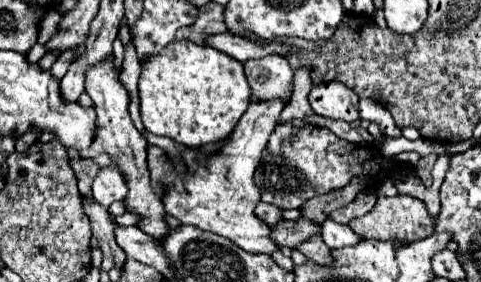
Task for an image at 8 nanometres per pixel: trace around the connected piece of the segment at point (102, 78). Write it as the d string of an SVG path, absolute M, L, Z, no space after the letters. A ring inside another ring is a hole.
M112 55L108 59L92 65L86 71L84 91L90 95L92 107L96 109L96 133L94 133L94 141L88 149L88 153L106 153L106 155L110 155L112 163L120 169L122 177L126 179L126 185L128 185L128 193L124 197L126 211L136 213L140 217L140 221L136 225L146 235L154 237L156 241L166 237L168 231L170 231L170 227L166 223L166 211L164 211L164 205L162 205L160 197L150 187L150 175L148 175L148 165L146 165L146 147L148 147L148 143L138 133L138 129L134 127L134 123L130 119L130 113L128 113L130 97L128 97L126 87L120 81L120 67L114 65Z

